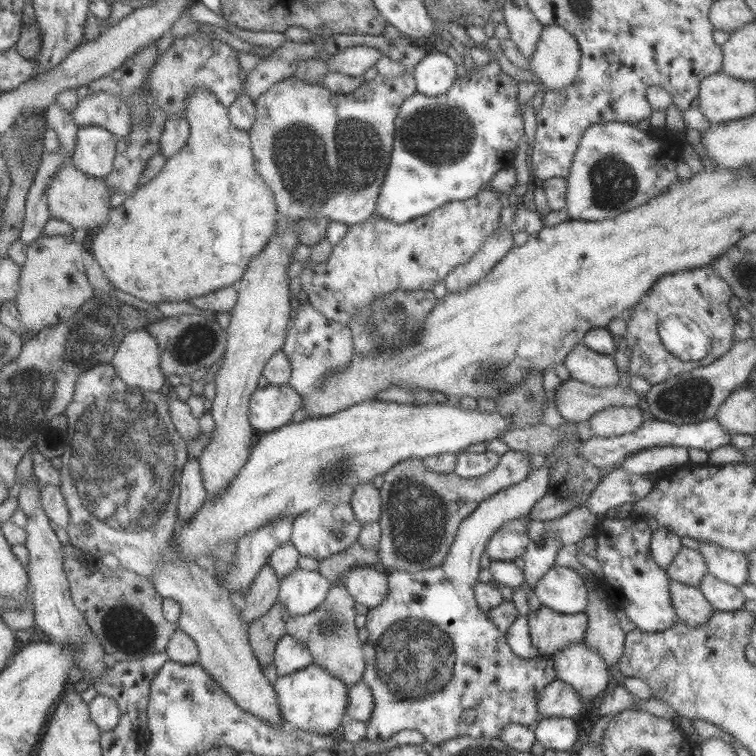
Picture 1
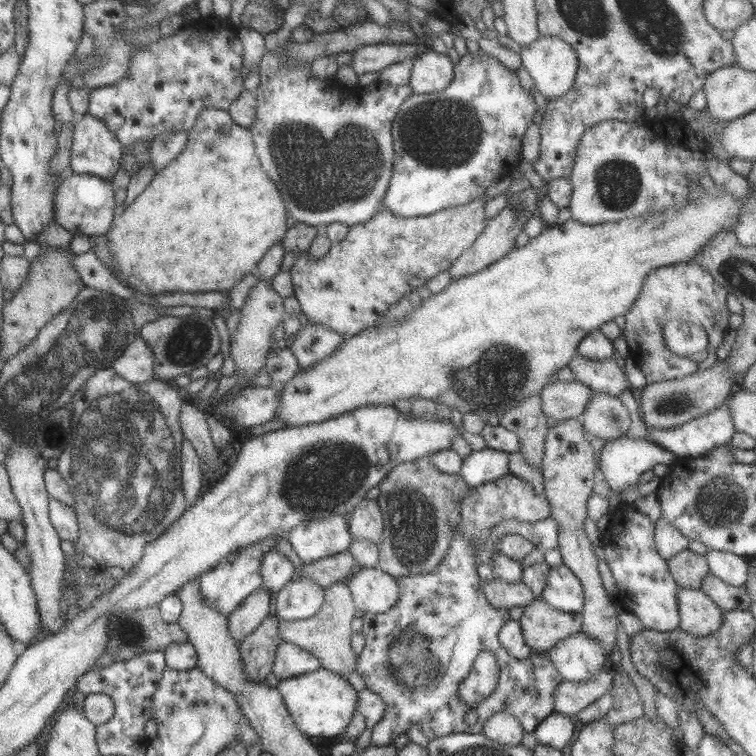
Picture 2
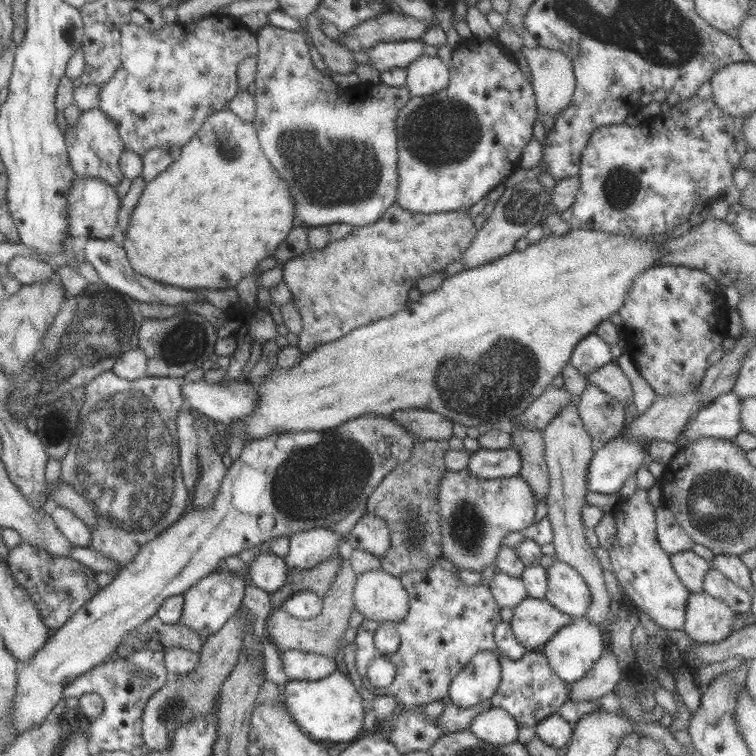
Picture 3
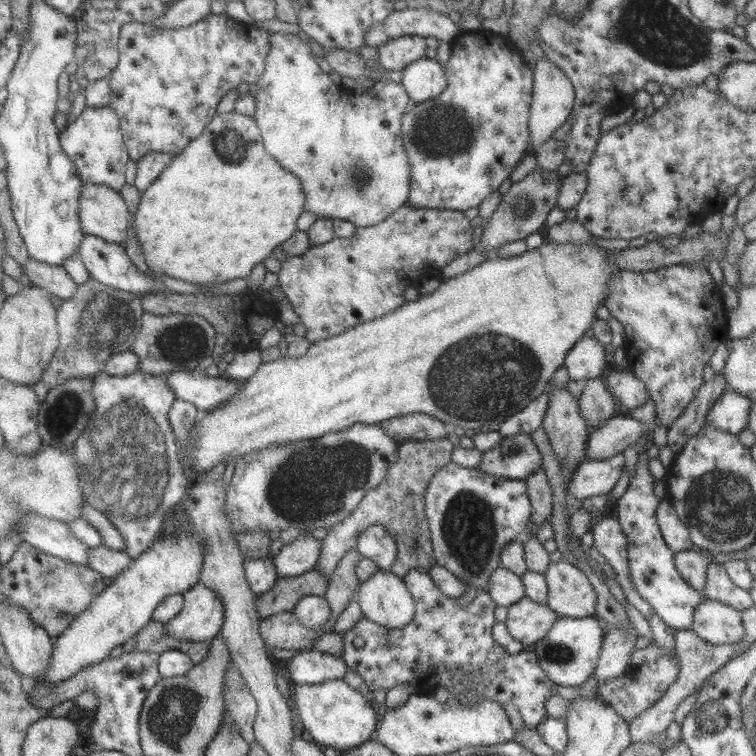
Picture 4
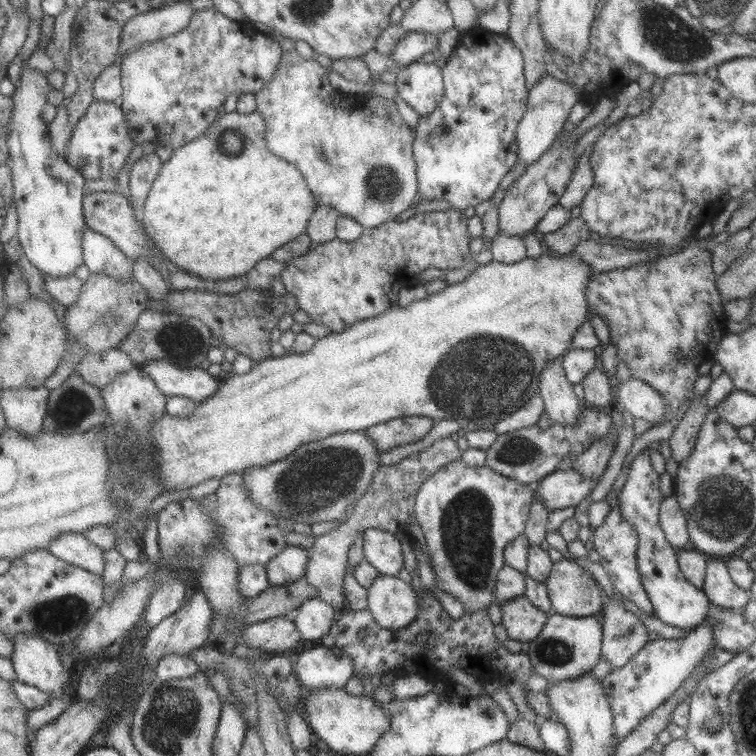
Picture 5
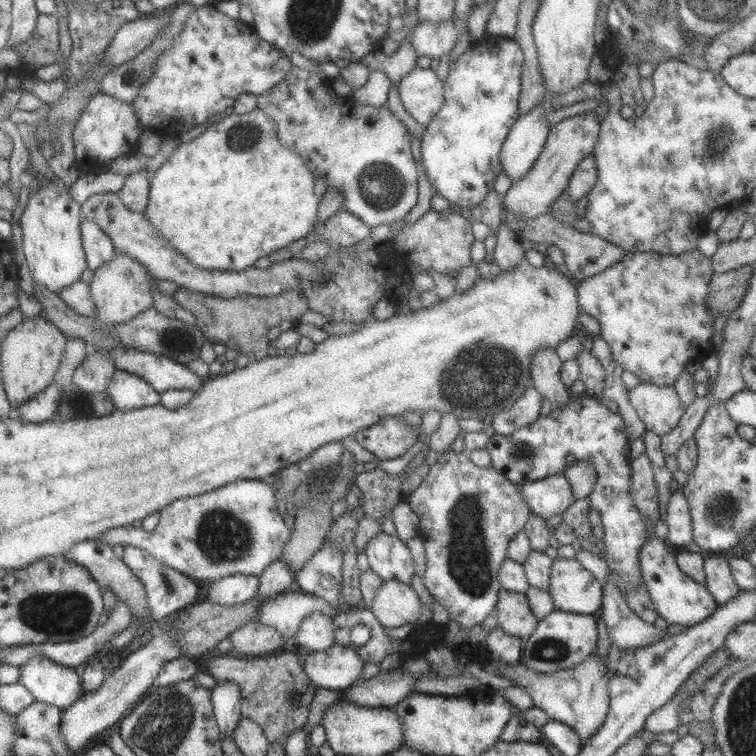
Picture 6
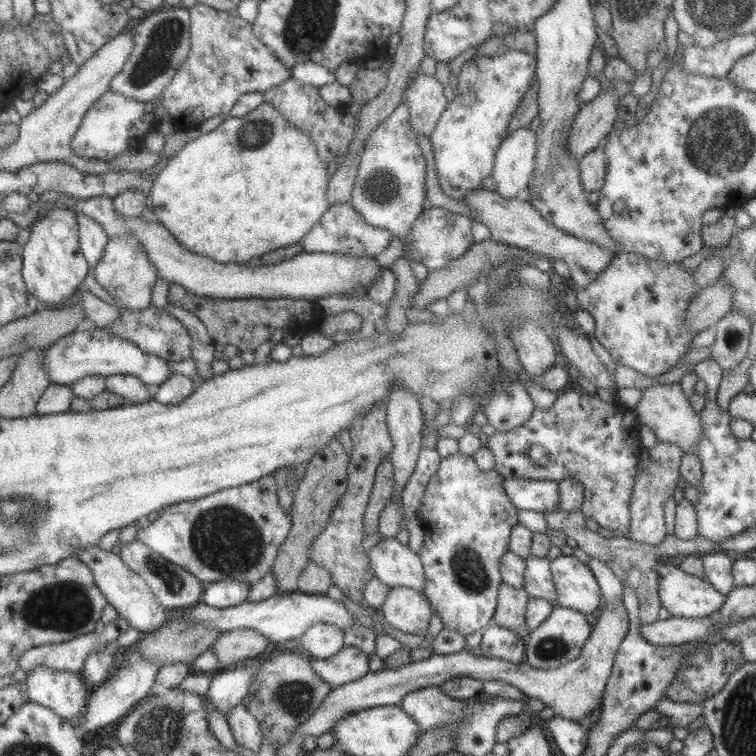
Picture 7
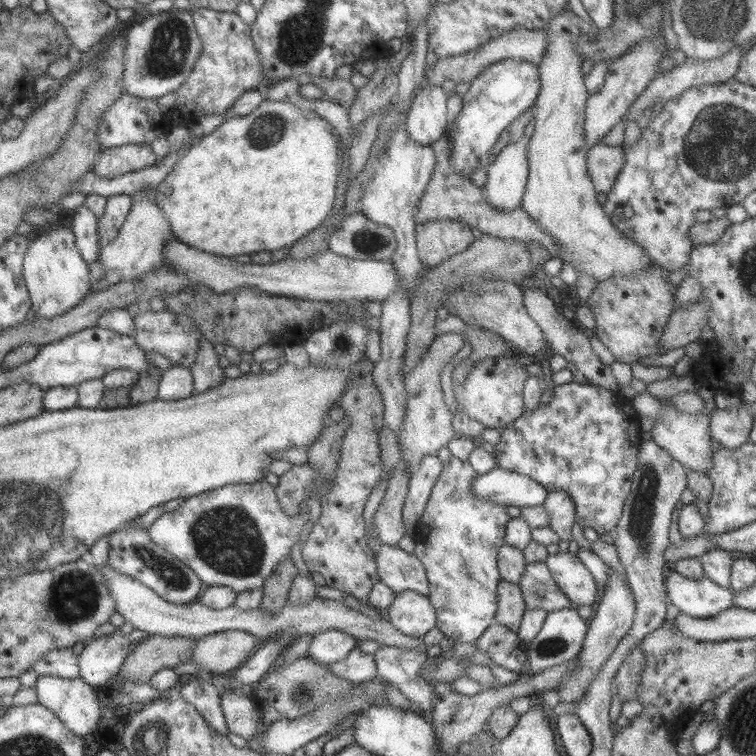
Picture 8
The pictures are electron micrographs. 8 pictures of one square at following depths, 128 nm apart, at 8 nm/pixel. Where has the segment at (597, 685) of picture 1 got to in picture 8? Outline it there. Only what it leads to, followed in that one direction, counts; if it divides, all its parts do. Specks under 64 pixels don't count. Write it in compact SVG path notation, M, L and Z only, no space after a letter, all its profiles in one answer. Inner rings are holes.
M574 607L550 612L545 619L540 633L529 643L527 670L540 672L544 668L552 668L556 664L576 658L582 651L583 643L589 630L589 624L590 621L581 618Z

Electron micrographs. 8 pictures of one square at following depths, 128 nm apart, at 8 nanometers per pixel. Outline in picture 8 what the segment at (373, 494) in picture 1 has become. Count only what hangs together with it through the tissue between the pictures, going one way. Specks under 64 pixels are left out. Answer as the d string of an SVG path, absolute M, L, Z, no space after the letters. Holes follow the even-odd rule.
M381 545L374 553L380 581L396 595L406 590L426 597L430 595L425 567L414 553L402 550L399 545Z

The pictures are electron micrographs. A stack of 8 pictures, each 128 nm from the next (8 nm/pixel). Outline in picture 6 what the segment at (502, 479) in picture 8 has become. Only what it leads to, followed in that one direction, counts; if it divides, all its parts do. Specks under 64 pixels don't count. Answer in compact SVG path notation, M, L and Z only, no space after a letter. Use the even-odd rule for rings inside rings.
M564 473L524 482L520 491L531 512L543 518L561 515L575 501L569 478Z

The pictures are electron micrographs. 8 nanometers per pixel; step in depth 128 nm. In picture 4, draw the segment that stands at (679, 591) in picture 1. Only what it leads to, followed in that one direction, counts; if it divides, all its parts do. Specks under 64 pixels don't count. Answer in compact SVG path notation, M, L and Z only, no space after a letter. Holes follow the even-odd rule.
M705 597L694 612L691 630L702 641L716 646L735 644L745 637L741 612Z

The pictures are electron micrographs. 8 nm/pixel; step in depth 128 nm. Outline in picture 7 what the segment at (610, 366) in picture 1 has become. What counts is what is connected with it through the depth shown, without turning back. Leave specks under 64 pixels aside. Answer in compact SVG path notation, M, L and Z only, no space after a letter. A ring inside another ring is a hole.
M652 382L643 389L642 398L635 408L635 414L642 425L652 429L652 432L658 437L658 442L674 443L680 445L683 453L696 454L698 441L702 437L702 418L692 409L681 387L681 382L666 385Z

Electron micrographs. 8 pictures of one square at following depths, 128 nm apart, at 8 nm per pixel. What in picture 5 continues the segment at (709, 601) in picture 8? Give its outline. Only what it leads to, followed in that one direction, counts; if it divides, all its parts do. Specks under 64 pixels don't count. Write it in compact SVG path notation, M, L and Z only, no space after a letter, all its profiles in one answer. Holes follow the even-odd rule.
M650 449L640 451L631 462L627 481L620 490L620 511L638 534L637 568L642 587L653 605L655 617L674 628L694 630L706 619L712 604L701 589L695 588L683 576L677 561L678 550L666 540L659 521L659 508L665 499L659 483L660 475L652 466Z

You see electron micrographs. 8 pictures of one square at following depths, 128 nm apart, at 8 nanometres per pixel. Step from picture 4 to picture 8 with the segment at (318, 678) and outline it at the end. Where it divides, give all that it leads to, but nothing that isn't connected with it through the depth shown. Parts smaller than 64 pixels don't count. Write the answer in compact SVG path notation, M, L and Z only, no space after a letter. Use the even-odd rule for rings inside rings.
M360 647L354 648L344 659L328 665L328 670L350 682L366 682L377 675L374 656L364 654Z

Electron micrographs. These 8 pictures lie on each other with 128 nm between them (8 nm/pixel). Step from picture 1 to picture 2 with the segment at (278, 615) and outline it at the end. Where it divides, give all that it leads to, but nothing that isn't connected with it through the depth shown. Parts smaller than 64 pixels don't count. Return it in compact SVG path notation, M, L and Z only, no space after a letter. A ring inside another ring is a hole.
M272 611L272 613L256 628L249 636L241 641L241 654L244 661L244 673L254 681L254 683L266 682L266 677L273 672L275 657L279 645L283 642L280 637L281 619Z

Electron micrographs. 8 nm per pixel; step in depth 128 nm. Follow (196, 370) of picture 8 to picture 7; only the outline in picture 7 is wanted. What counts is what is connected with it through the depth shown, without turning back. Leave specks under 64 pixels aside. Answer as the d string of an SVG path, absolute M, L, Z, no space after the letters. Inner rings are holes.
M169 305L167 311L178 318L192 338L192 358L196 362L198 375L194 380L202 382L213 377L212 362L214 360L215 340L208 334L205 324L194 313L180 309L177 306Z

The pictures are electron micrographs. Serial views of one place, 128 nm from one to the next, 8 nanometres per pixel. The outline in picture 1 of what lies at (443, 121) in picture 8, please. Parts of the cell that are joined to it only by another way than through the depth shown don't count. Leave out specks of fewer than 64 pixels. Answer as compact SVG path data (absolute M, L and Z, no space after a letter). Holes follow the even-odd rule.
M446 52L427 53L412 71L417 83L417 93L441 96L449 92L458 77L456 65Z

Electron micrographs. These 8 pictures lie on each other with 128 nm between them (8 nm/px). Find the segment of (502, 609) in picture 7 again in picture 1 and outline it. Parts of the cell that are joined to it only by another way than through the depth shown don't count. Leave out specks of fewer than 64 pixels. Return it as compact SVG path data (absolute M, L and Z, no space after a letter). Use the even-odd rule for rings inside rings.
M542 606L528 615L532 645L541 656L553 656L570 644L584 643L588 622L585 612L561 614Z

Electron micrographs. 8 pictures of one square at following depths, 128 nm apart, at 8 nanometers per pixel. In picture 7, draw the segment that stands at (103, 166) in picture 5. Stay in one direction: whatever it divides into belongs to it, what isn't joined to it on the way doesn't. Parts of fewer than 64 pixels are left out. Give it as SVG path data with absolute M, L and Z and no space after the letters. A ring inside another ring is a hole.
M111 91L102 94L84 116L71 150L80 157L112 161L126 150L143 147L146 134L160 127L161 120L153 113L154 107L154 103L139 102Z

